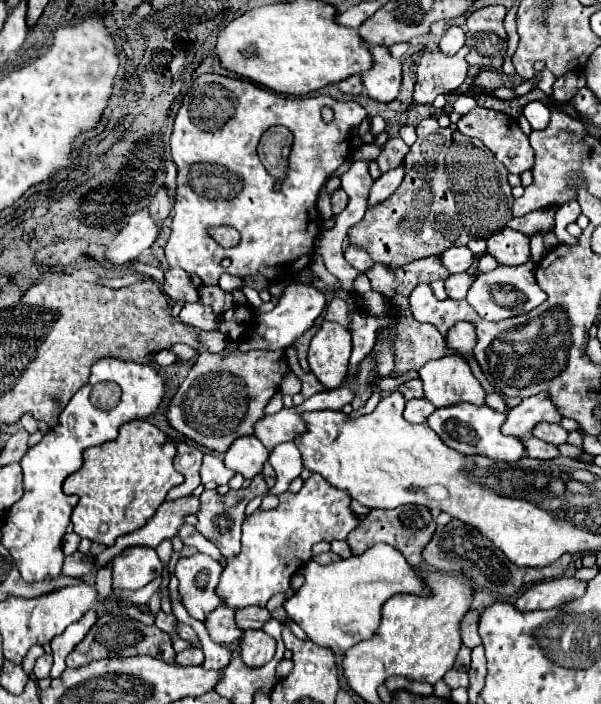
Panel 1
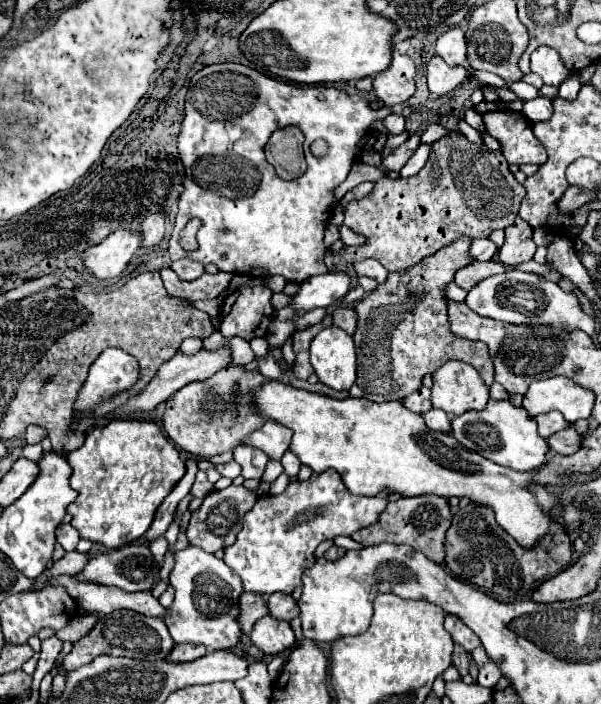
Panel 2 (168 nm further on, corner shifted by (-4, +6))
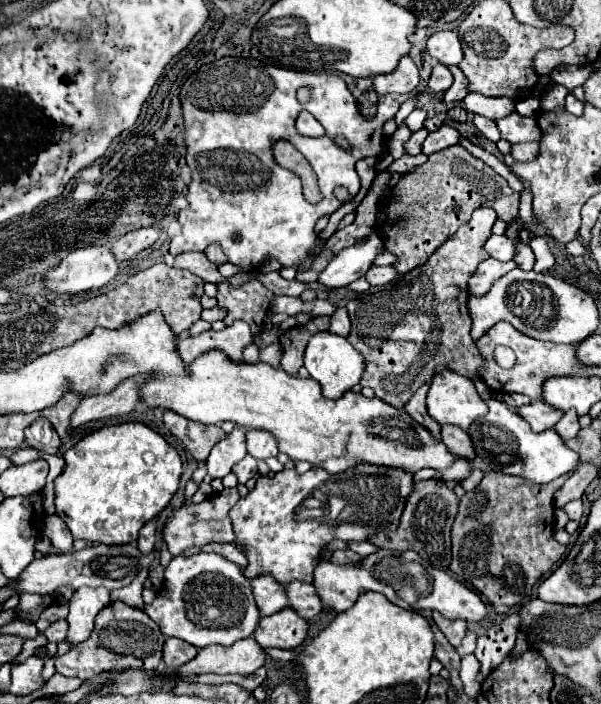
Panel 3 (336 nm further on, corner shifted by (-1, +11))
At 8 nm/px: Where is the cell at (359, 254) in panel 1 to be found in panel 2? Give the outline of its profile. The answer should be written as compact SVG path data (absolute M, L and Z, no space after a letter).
M363 259L363 261L355 261L353 263L355 267L355 273L357 275L367 275L367 277L373 277L377 283L383 283L389 275L389 271L375 259Z

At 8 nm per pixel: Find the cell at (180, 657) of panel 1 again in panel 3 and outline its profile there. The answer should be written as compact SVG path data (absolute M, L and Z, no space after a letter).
M168 638L164 642L164 666L168 670L174 670L174 668L180 668L182 664L190 662L196 654L198 654L198 648L194 648L192 644L180 640L180 638Z

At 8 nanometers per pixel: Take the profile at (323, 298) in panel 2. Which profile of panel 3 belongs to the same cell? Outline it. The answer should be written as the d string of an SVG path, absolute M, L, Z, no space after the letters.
M374 230L366 238L366 242L354 244L350 248L344 248L340 254L336 254L318 280L328 288L348 286L350 282L362 278L368 272L368 268L374 264L374 258L384 248L386 248L384 238L380 236L380 232Z

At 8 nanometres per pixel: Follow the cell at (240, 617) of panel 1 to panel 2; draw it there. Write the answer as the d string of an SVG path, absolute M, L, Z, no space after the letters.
M285 593L269 595L267 597L267 609L269 609L269 615L273 619L279 619L279 621L291 621L293 617L299 615L297 601L291 595L285 595Z

